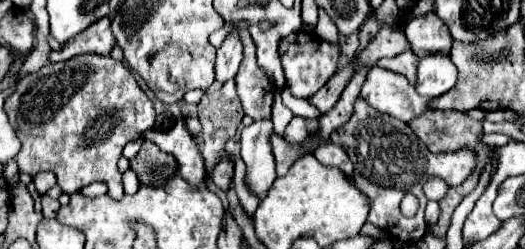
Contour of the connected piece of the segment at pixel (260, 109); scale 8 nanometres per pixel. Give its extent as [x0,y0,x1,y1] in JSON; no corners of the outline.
[231,29,273,119]

